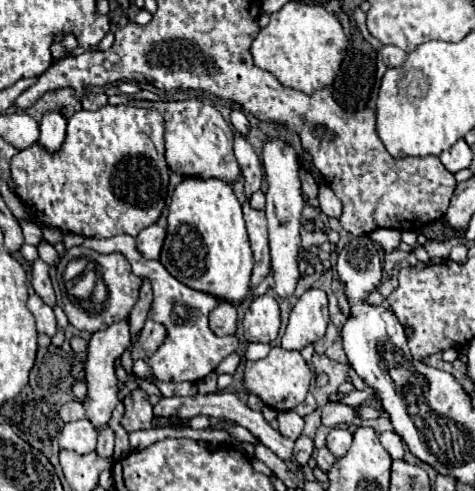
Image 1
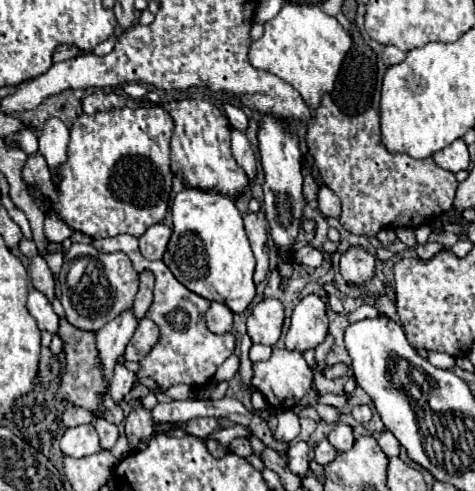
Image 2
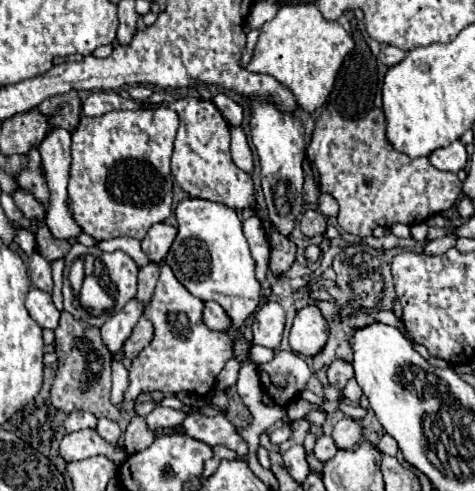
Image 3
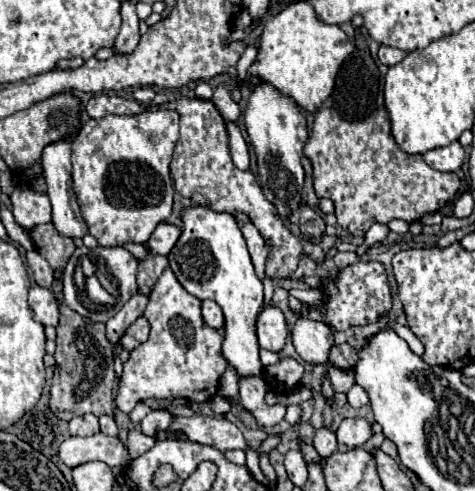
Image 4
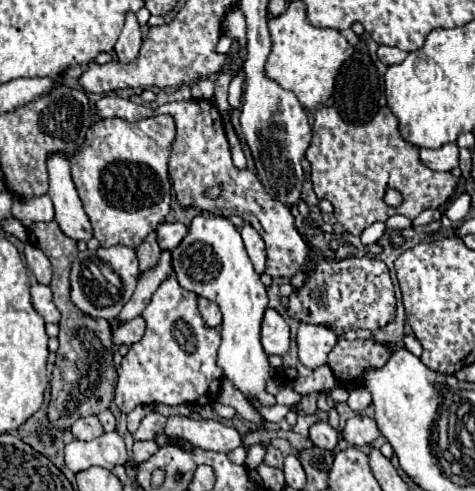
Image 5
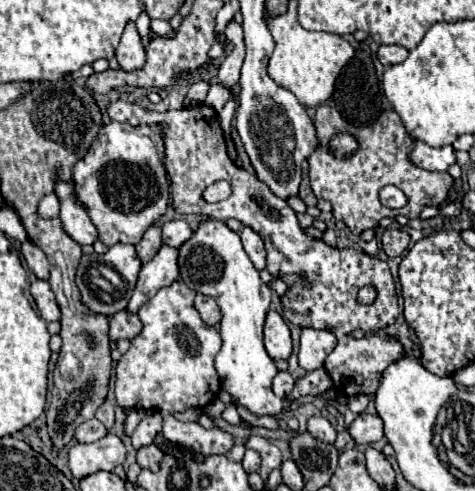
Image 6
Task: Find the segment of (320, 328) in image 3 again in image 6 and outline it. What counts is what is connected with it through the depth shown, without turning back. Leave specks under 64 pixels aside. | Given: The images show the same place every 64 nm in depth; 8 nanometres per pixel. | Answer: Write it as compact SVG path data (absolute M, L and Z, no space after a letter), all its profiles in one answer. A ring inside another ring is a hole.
M304 328L300 336L300 352L298 352L300 366L306 372L322 368L324 360L334 348L336 348L336 338L332 332Z

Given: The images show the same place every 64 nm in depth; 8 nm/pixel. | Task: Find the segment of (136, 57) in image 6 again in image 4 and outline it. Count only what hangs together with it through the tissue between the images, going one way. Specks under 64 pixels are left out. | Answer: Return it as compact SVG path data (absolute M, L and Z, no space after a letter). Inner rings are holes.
M124 2L122 4L122 28L120 34L114 42L114 52L118 54L128 54L134 52L138 42L140 42L140 30L138 30L138 16L134 10L132 2Z

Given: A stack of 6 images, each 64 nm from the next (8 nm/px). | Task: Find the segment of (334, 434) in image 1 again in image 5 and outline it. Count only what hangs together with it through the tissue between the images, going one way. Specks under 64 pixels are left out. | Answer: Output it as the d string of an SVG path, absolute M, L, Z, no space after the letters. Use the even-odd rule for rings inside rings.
M358 414L346 422L346 428L342 430L342 434L344 434L344 440L350 442L352 446L364 446L374 442L380 436L380 430L374 418Z

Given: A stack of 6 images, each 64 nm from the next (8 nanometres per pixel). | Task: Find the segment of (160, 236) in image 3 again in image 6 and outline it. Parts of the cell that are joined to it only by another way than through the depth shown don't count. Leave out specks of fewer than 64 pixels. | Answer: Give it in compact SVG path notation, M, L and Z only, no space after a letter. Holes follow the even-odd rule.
M172 220L162 226L162 242L168 246L180 248L180 244L188 242L190 236L192 236L192 228L186 220Z

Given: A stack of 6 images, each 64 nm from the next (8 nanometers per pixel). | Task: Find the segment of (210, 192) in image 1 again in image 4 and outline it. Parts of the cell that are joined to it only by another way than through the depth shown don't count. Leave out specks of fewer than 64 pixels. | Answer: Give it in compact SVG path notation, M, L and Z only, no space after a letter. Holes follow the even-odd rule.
M194 206L184 210L184 230L182 236L178 238L176 246L168 254L170 268L178 282L196 298L206 300L210 294L214 294L214 302L222 308L224 312L224 344L222 344L222 356L228 362L230 368L236 368L236 374L242 378L254 376L254 370L262 370L264 364L260 362L260 346L258 346L258 336L256 336L256 320L264 304L264 290L260 278L254 274L252 260L246 250L246 242L242 238L242 232L234 220L232 214L226 212L214 212L204 206Z

